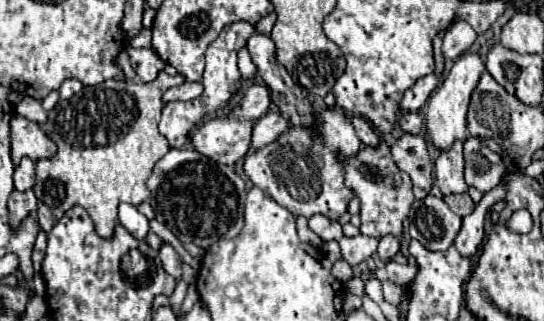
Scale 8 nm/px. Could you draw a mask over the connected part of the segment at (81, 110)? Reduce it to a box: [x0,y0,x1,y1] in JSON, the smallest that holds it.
[33,72,183,238]

